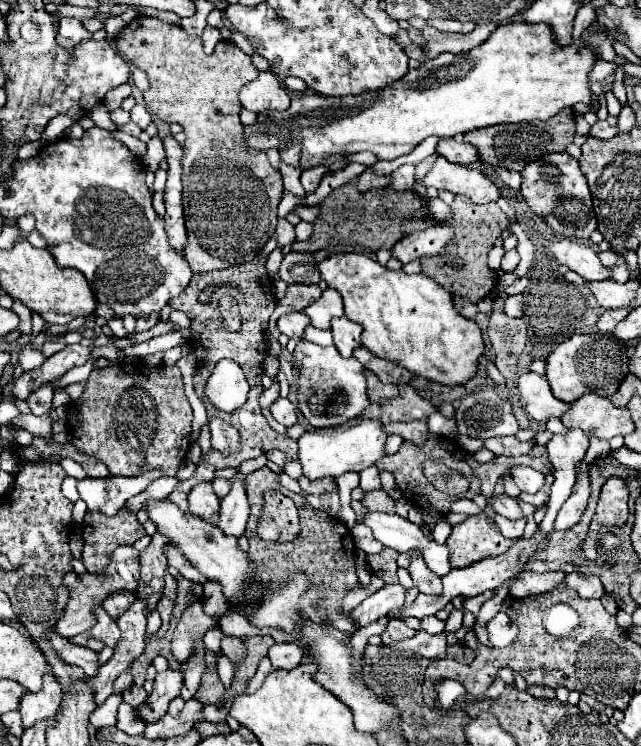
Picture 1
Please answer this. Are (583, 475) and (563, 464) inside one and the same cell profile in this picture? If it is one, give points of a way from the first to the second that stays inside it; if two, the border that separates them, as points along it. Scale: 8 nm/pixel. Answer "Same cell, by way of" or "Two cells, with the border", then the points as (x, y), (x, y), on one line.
Two cells, with the border (554, 530), (555, 519), (563, 503), (572, 493), (575, 475)

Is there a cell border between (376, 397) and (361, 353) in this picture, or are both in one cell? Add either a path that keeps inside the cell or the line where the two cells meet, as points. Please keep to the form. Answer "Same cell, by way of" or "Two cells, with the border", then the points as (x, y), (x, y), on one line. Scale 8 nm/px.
Two cells, with the border (364, 370), (375, 373), (381, 383), (398, 386)

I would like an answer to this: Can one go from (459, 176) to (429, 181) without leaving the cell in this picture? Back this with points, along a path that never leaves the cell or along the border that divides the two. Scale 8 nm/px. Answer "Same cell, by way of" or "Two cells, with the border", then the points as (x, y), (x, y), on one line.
Same cell, by way of (444, 175)

